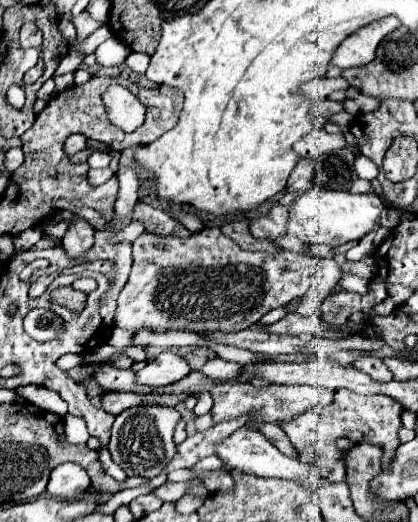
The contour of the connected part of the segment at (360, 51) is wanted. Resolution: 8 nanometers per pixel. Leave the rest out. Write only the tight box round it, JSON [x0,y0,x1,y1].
[331,18,401,68]

